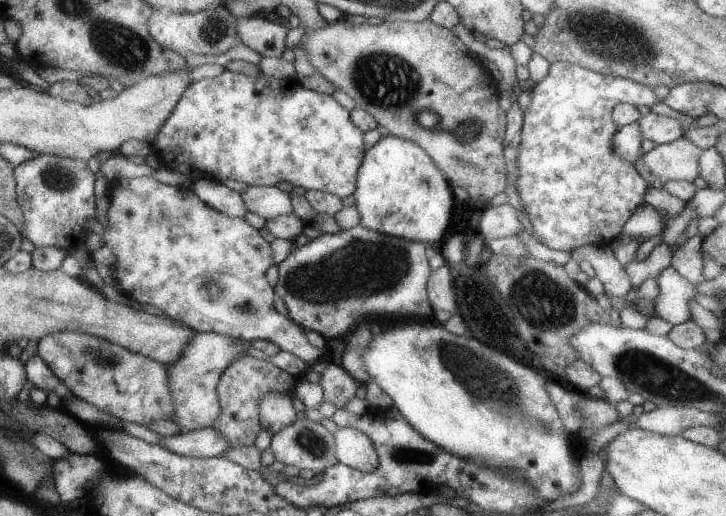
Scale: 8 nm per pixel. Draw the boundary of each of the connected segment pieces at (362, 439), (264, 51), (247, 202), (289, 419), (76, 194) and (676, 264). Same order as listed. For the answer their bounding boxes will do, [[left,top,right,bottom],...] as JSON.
[[332,427,378,473],[235,14,287,57],[240,185,293,220],[258,392,296,436],[13,155,98,251],[670,233,703,285]]

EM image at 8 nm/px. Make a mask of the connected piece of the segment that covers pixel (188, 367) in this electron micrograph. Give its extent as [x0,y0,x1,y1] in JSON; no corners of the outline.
[165,333,245,431]

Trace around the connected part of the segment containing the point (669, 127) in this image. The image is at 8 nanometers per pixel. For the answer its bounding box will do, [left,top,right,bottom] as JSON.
[638,113,682,145]

